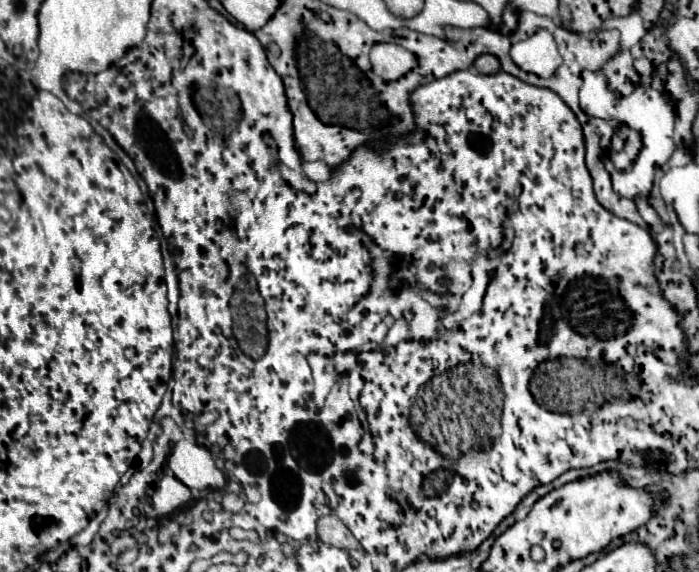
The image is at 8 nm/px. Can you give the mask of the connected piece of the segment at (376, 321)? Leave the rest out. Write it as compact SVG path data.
M365 312L365 322L357 328L361 328L361 336L367 338L367 342L375 342L379 338L383 338L383 330L389 328L389 324L393 322L389 314L369 314Z

